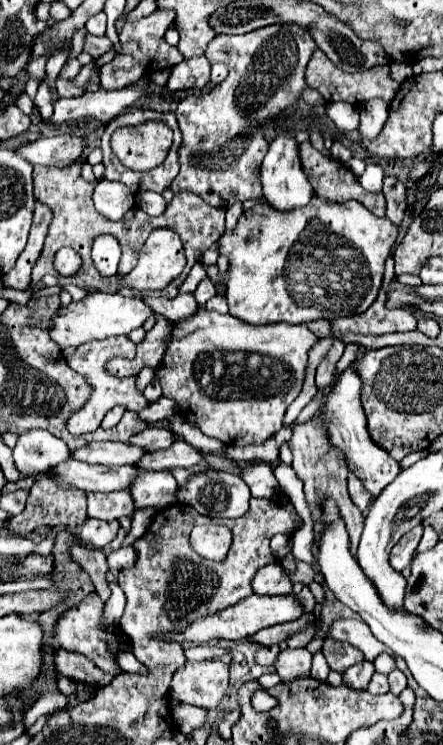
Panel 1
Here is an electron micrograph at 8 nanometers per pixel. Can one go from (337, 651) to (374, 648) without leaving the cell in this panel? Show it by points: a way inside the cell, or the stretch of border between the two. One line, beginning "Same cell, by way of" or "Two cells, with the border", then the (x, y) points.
Two cells, with the border (330, 635), (334, 639), (348, 642), (350, 645), (360, 649), (364, 653), (365, 660)

